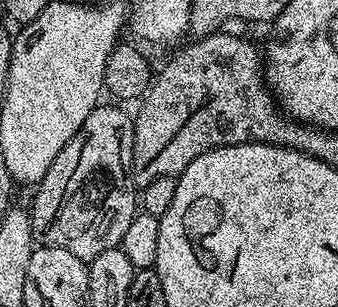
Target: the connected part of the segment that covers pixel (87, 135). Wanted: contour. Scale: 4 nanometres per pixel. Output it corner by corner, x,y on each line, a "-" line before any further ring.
115,103
98,106
82,122
82,126
66,142
66,146
54,158
50,170
35,185
36,197
32,200
30,215
32,231
39,243
45,248
61,248
70,250
79,260
90,262
102,250
118,248
122,242
122,234
130,227
130,222
138,213
138,186
132,180
132,147
134,146
134,120
127,116

